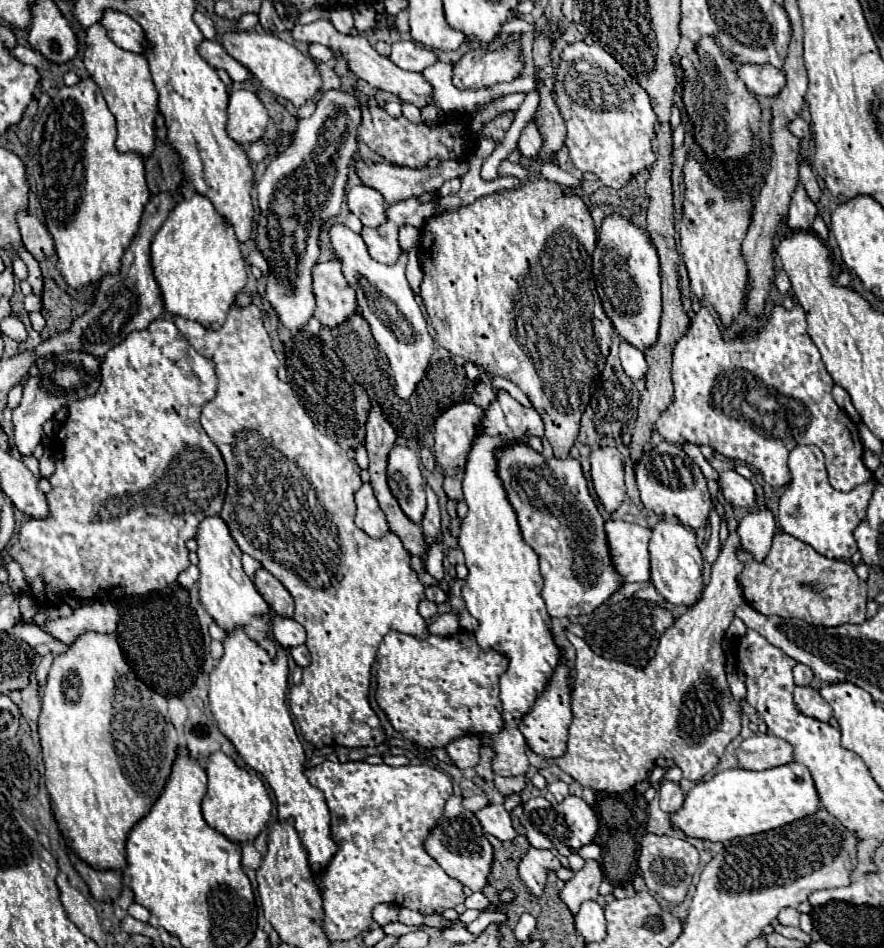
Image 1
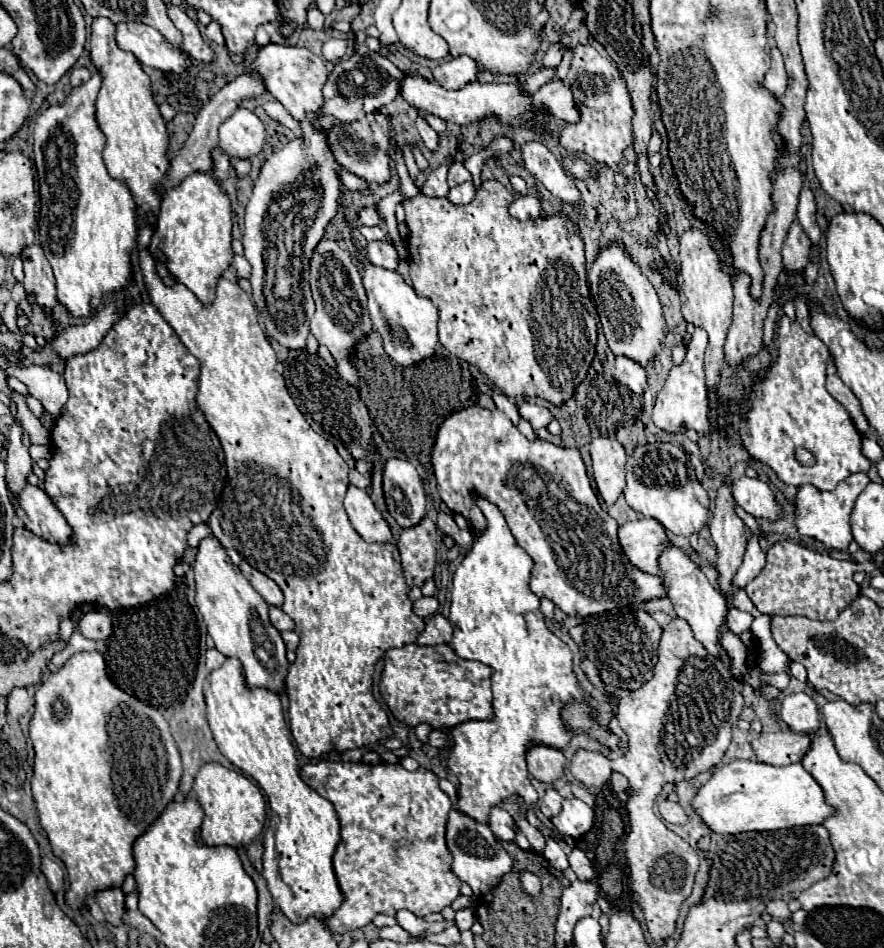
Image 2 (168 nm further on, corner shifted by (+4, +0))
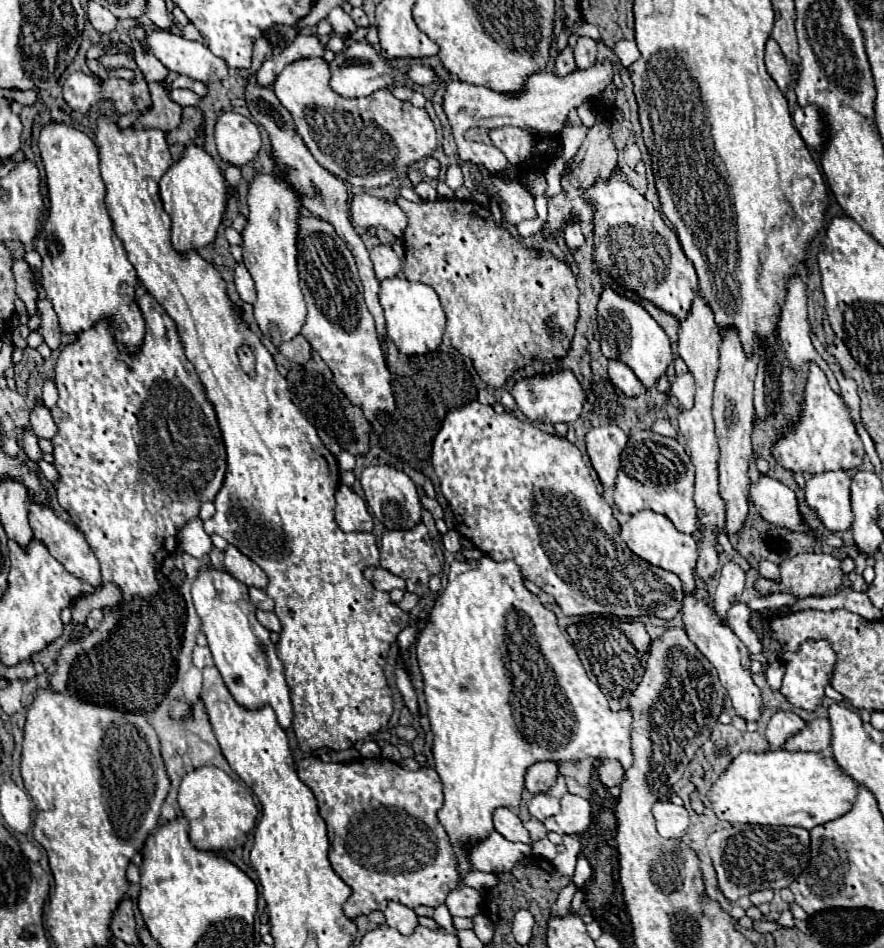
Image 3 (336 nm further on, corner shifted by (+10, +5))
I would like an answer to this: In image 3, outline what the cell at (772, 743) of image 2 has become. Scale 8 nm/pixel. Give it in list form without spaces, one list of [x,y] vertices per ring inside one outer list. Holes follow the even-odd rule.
[[[816,718],[806,728],[802,728],[796,736],[792,736],[784,748],[790,752],[822,752],[826,756],[832,754],[832,728],[828,718]]]

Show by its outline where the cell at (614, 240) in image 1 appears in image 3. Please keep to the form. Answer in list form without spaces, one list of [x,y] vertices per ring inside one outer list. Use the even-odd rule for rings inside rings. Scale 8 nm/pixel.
[[[604,288],[598,302],[598,330],[602,354],[610,360],[626,364],[644,388],[652,388],[672,362],[672,348],[666,332],[656,324],[656,320],[636,302],[616,294],[612,288]]]

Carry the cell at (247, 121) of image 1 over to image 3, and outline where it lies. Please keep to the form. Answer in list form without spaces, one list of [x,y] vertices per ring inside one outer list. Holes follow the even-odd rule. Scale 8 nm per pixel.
[[[224,112],[216,122],[216,146],[224,162],[232,166],[248,164],[260,150],[260,132],[254,122],[236,112]]]

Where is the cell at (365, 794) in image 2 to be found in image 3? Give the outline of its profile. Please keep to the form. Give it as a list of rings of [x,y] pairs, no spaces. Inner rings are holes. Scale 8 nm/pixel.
[[[304,758],[298,762],[298,778],[318,800],[318,812],[326,822],[330,838],[330,864],[352,888],[352,896],[344,904],[348,918],[370,914],[372,910],[386,910],[392,900],[408,908],[416,908],[418,904],[440,906],[458,886],[458,862],[448,834],[436,816],[442,808],[442,780],[434,768],[412,772],[386,758],[348,764],[326,764],[318,758]]]

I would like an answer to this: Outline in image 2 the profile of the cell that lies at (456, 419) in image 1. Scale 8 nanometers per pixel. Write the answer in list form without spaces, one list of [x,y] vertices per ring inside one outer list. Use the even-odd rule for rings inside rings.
[[[474,405],[452,413],[440,425],[436,443],[432,447],[432,467],[438,483],[436,489],[442,501],[454,513],[468,517],[476,533],[484,531],[486,521],[482,511],[478,511],[478,507],[472,503],[470,491],[476,491],[478,495],[490,499],[502,511],[516,543],[534,561],[530,589],[540,599],[550,599],[566,615],[588,617],[628,603],[648,601],[666,595],[660,577],[642,573],[640,569],[632,567],[624,557],[624,551],[616,537],[618,523],[600,507],[600,501],[590,487],[590,479],[586,475],[586,467],[578,449],[556,447],[544,439],[528,441],[502,411],[490,411]]]

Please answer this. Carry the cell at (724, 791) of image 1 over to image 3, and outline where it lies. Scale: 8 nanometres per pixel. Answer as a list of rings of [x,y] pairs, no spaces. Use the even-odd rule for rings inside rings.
[[[784,748],[770,750],[770,752],[764,752],[764,754],[752,754],[752,752],[744,752],[744,754],[740,754],[738,758],[734,758],[734,760],[732,760],[732,764],[728,766],[728,770],[726,770],[718,780],[716,780],[716,784],[714,784],[714,786],[712,786],[712,790],[710,790],[710,802],[712,802],[714,812],[716,812],[716,816],[718,816],[720,820],[728,820],[730,824],[800,826],[800,828],[806,828],[806,830],[812,830],[812,828],[814,828],[814,826],[818,826],[818,824],[826,824],[826,822],[830,822],[830,820],[834,820],[834,818],[840,818],[840,816],[844,816],[846,812],[850,812],[850,808],[852,808],[852,804],[854,804],[856,796],[858,796],[858,784],[856,784],[850,776],[846,776],[846,774],[844,774],[844,770],[836,764],[836,760],[834,760],[834,758],[824,756],[822,752],[788,752],[788,750],[784,750]]]

